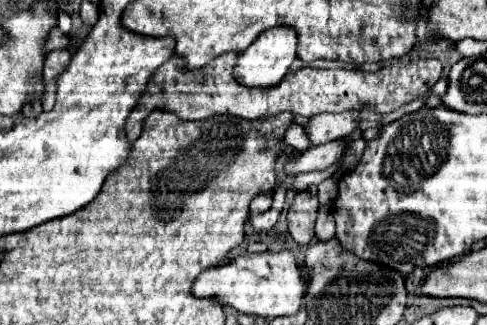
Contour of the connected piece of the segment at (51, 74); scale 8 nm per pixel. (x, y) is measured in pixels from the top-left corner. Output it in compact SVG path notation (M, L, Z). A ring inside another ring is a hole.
M50 51L46 57L46 95L42 101L42 109L50 111L56 103L56 77L70 65L68 51Z

